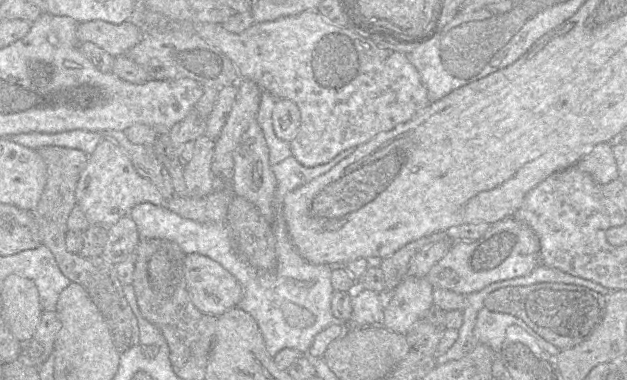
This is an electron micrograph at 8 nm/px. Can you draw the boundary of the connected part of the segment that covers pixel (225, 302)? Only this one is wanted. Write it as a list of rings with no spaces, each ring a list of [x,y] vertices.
[[[186,254],[186,289],[195,307],[203,313],[220,316],[238,306],[243,288],[218,262],[198,254]]]

